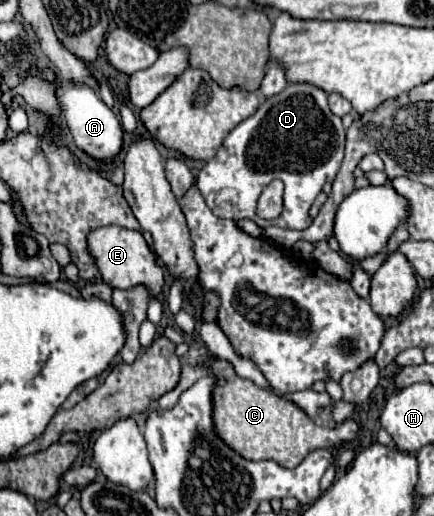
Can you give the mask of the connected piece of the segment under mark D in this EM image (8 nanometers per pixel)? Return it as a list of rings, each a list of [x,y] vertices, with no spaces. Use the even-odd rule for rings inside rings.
[[[290,83],[230,131],[218,153],[200,169],[196,185],[214,215],[232,221],[252,219],[264,229],[264,219],[256,215],[258,197],[274,179],[280,179],[284,183],[284,209],[280,217],[266,223],[302,231],[312,223],[310,207],[324,183],[334,181],[342,157],[344,127],[342,119],[330,111],[328,95],[310,83]]]

